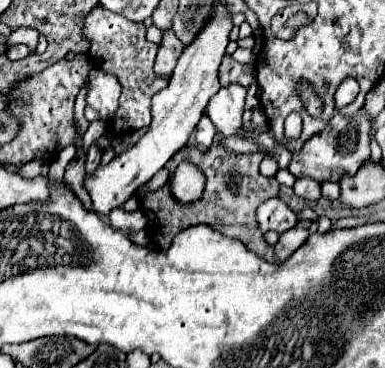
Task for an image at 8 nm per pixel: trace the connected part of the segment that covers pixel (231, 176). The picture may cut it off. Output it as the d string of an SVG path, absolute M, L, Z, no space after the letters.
M217 134L213 138L213 144L207 152L197 152L195 148L183 148L183 152L187 152L187 160L191 160L195 156L195 164L205 172L207 176L207 188L201 200L189 204L189 206L181 206L177 204L171 196L167 186L163 186L163 190L159 192L149 192L149 194L141 194L141 210L147 210L149 216L149 224L153 224L153 236L159 244L161 250L167 250L173 242L173 236L179 234L181 230L189 228L189 226L197 226L197 224L207 224L213 230L241 240L245 244L247 250L255 252L257 256L261 256L267 262L277 264L277 256L273 254L273 248L265 242L263 232L257 226L255 220L255 210L261 202L279 196L279 186L275 178L265 178L259 172L259 164L263 160L263 154L227 154L223 152L221 146L221 134Z

